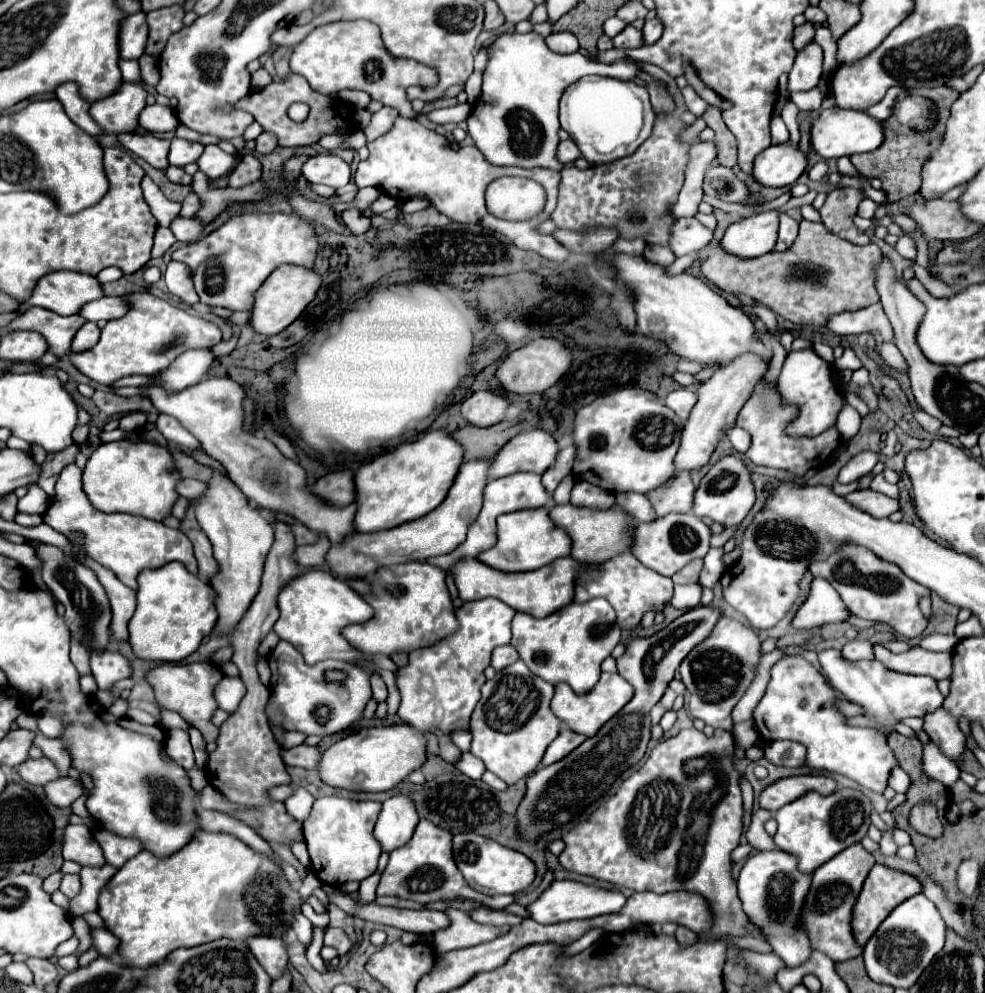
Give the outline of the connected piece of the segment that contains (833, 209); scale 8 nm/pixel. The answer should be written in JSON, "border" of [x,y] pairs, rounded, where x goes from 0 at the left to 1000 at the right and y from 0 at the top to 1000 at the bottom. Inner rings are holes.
{"border":[[[851,188],[841,194],[839,204],[832,210],[835,225],[839,227],[839,231],[867,247],[879,247],[883,243],[883,239],[871,233],[863,221],[869,215],[871,202],[875,202],[875,196],[877,192],[869,192],[863,188]]]}

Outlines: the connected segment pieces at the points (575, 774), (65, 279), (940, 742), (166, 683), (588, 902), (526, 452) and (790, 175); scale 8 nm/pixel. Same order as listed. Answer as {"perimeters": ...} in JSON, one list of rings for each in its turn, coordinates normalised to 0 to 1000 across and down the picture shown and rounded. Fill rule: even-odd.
{"perimeters":[[[[709,609],[690,619],[666,639],[646,641],[636,650],[636,658],[625,664],[625,670],[627,678],[644,692],[644,702],[603,742],[595,744],[571,766],[550,772],[534,784],[534,801],[524,817],[526,841],[530,847],[544,849],[550,841],[583,827],[595,817],[597,811],[613,803],[636,774],[654,762],[656,750],[660,746],[660,714],[674,700],[696,658],[701,658],[709,646],[715,646],[717,637],[721,637],[729,623],[729,613]]],[[[59,273],[43,279],[32,293],[32,299],[20,313],[28,309],[45,309],[61,317],[77,317],[87,305],[106,297],[102,283],[95,277],[79,273]]],[[[954,712],[948,718],[944,718],[944,722],[938,722],[938,736],[960,762],[964,762],[971,770],[975,770],[977,758],[981,754],[981,742],[973,734],[973,726],[969,726],[969,722],[964,722]]],[[[164,668],[148,680],[150,688],[156,694],[158,708],[164,714],[183,718],[193,730],[197,730],[199,734],[205,736],[209,746],[219,746],[219,742],[221,742],[221,732],[217,732],[213,728],[213,722],[221,712],[215,702],[215,694],[225,682],[227,682],[225,674],[215,668]]],[[[562,887],[538,913],[538,923],[550,932],[581,927],[581,925],[595,925],[625,919],[636,909],[636,903],[627,895],[613,895],[607,891],[593,891],[587,887]]],[[[540,432],[536,436],[518,442],[502,462],[495,466],[495,482],[508,482],[526,474],[552,476],[564,462],[566,448],[550,432]]],[[[802,144],[782,146],[765,160],[763,178],[776,188],[798,188],[804,186],[816,170],[818,156],[810,148]]]]}

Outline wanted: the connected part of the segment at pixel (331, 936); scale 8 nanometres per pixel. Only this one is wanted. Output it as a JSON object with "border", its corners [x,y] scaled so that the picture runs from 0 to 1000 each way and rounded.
{"border":[[[333,934],[331,940],[329,940],[329,952],[339,954],[345,962],[349,962],[357,954],[355,946],[351,944],[351,940],[347,936],[337,936],[337,934]]]}

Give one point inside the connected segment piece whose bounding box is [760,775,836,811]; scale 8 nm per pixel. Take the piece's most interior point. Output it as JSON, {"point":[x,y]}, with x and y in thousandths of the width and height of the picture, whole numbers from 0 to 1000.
{"point":[794,798]}

